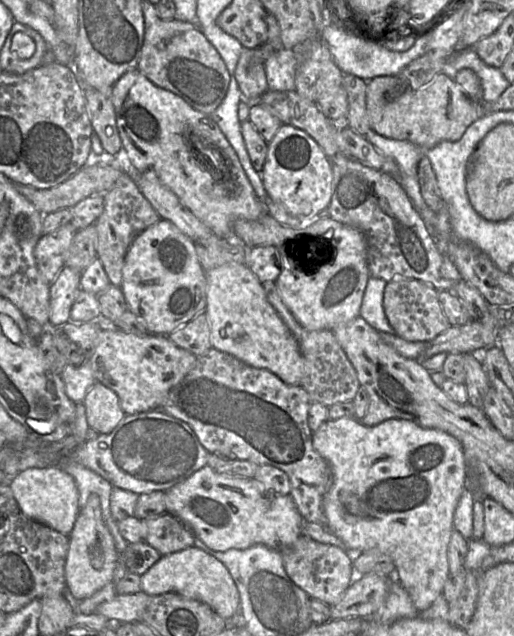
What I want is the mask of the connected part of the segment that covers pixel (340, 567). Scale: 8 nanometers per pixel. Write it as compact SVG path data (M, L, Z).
M302 534L293 544L281 550L284 569L291 580L311 599L329 606L337 604L355 579L353 560L341 548L319 543Z

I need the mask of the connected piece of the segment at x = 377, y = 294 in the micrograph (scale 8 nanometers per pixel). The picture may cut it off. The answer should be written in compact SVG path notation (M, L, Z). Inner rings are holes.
M369 277L361 306L359 316L378 332L394 333L383 309L383 292L386 281L380 278Z

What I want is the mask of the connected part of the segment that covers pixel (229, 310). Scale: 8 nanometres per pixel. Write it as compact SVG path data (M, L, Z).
M228 263L207 271L205 277L205 314L211 347L251 367L268 370L285 384L301 385L304 359L298 342L268 302L262 283L249 266Z

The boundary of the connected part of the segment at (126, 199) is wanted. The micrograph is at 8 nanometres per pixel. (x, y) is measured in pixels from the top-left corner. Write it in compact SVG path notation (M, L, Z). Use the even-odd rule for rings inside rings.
M123 173L114 186L103 194L104 210L94 223L97 231L97 257L103 264L111 285L120 287L126 253L134 239L146 228L154 225L160 216L128 174Z

